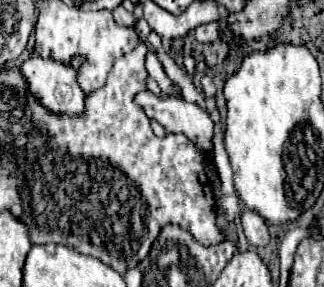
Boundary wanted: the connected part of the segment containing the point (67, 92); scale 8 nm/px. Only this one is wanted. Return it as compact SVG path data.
M40 56L28 58L20 64L30 92L52 112L80 114L84 110L84 92L76 82L76 72L54 60Z

